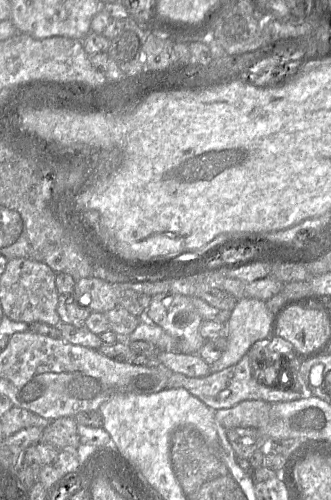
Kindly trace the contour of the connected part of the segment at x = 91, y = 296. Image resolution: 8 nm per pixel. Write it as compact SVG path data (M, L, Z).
M89 276L76 281L73 296L91 312L106 313L118 304L119 291L109 282Z

